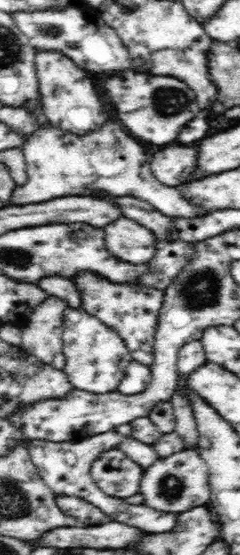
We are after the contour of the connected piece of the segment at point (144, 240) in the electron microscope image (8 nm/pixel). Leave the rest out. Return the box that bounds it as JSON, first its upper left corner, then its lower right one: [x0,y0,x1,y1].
[102,216,157,264]

